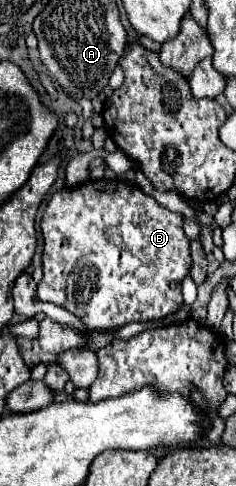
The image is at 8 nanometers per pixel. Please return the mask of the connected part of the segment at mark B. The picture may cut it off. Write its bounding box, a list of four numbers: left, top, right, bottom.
[37,179,191,331]

